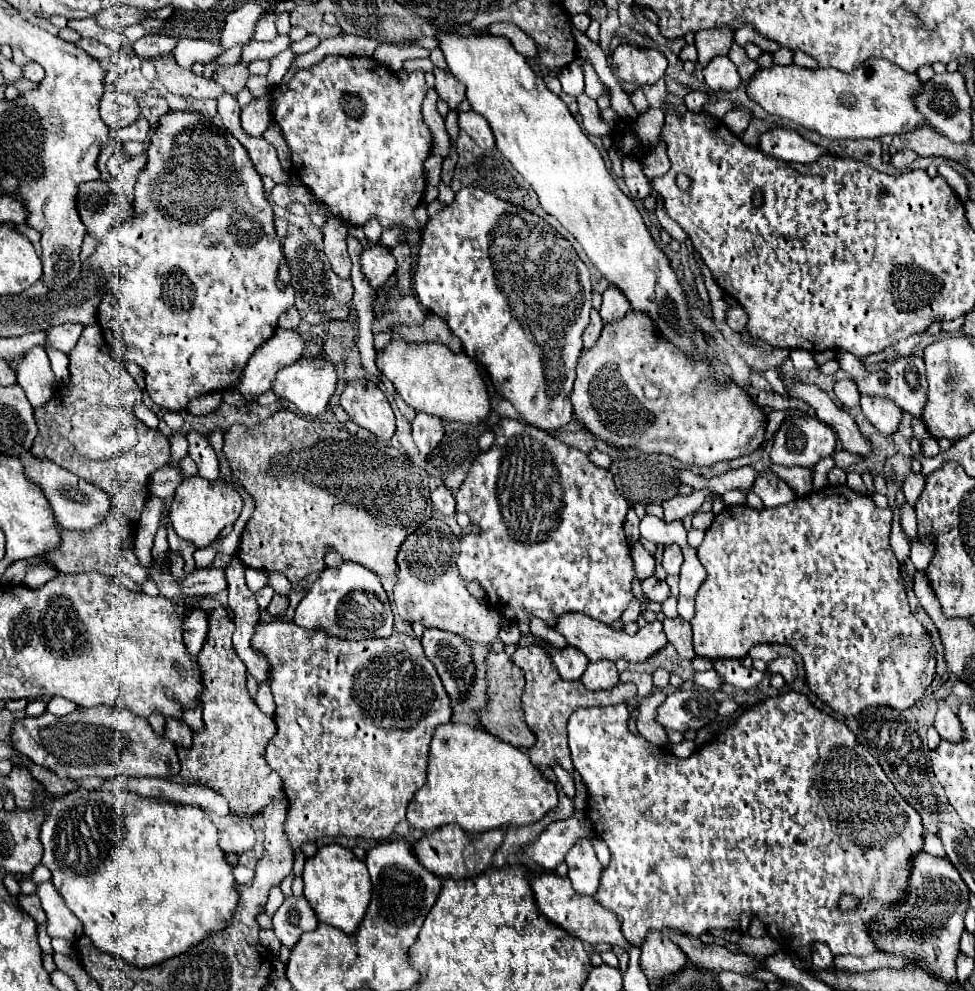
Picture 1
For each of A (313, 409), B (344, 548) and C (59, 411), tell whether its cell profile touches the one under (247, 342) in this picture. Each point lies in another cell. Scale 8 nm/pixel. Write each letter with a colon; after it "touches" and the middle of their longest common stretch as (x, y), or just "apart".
A: apart
B: apart
C: touches (101, 332)

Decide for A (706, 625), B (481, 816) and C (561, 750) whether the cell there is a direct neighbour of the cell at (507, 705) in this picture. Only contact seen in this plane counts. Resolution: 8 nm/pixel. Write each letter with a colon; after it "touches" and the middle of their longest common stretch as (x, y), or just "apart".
A: apart
B: touches (502, 738)
C: touches (521, 703)

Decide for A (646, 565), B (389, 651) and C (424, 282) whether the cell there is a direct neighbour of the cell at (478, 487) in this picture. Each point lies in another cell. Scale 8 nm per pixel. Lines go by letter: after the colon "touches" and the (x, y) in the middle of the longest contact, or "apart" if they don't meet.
A: touches (632, 559)
B: apart
C: touches (540, 428)

